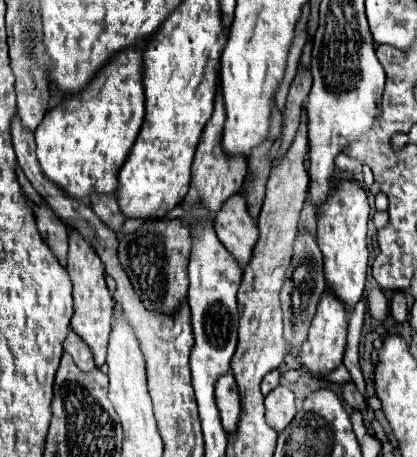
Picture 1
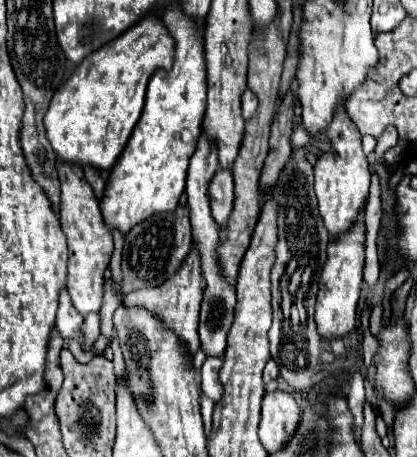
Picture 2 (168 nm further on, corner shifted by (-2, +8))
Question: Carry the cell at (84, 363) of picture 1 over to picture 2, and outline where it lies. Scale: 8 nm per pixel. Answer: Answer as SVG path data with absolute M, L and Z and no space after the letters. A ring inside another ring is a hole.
M67 290L59 292L59 308L57 308L57 328L61 332L61 336L69 342L69 340L83 340L81 338L81 324L83 324L83 316L75 310L75 306L71 304L71 298L67 294Z

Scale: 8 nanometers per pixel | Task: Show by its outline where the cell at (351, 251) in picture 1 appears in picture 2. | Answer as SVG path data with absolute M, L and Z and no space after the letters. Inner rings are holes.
M339 104L339 108L335 108L335 120L331 120L325 136L333 144L333 150L323 152L315 164L315 194L319 200L319 214L331 238L335 238L353 226L353 220L365 206L371 182L369 182L369 162L361 148L361 136L355 124L347 120L345 104Z

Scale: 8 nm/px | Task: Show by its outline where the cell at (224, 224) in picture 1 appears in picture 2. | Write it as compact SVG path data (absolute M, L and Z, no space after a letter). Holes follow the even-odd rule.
M217 170L209 184L211 212L219 226L227 226L227 216L233 210L233 176L229 170Z

